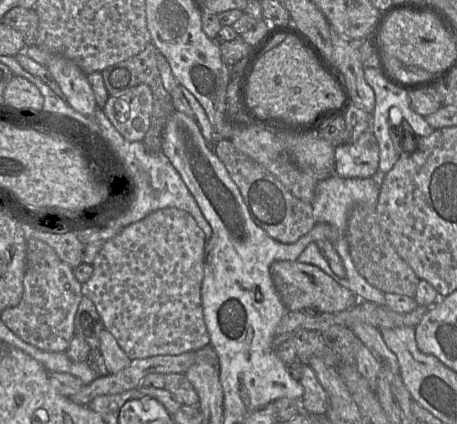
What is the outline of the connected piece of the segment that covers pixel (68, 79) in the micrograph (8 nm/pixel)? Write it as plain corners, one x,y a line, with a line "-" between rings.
36,45
26,47
24,53
48,69
65,95
65,101
75,111
93,117
97,104
87,74
71,60

